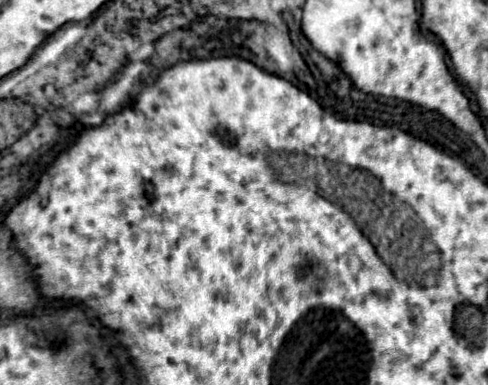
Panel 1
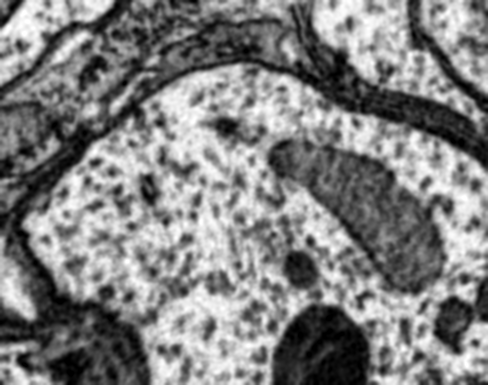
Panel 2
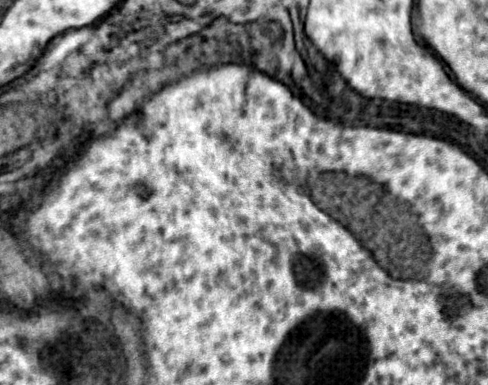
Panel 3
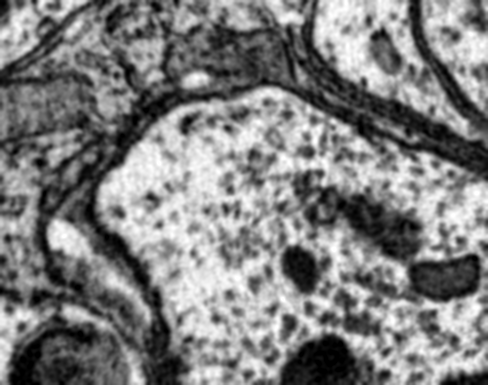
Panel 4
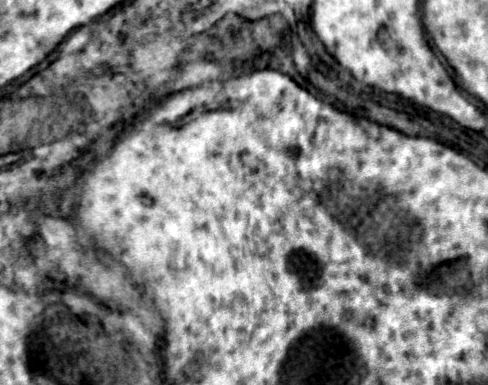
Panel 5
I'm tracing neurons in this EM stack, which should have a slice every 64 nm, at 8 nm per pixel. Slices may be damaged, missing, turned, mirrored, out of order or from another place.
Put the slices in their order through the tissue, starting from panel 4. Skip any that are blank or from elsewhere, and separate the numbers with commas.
4, 5, 3, 2, 1

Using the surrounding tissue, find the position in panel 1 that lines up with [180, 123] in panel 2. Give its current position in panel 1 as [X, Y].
[183, 130]

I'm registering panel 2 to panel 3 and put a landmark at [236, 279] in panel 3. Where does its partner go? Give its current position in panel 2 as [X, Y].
[236, 280]

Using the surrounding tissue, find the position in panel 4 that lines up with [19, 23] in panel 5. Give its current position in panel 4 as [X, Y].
[17, 11]

